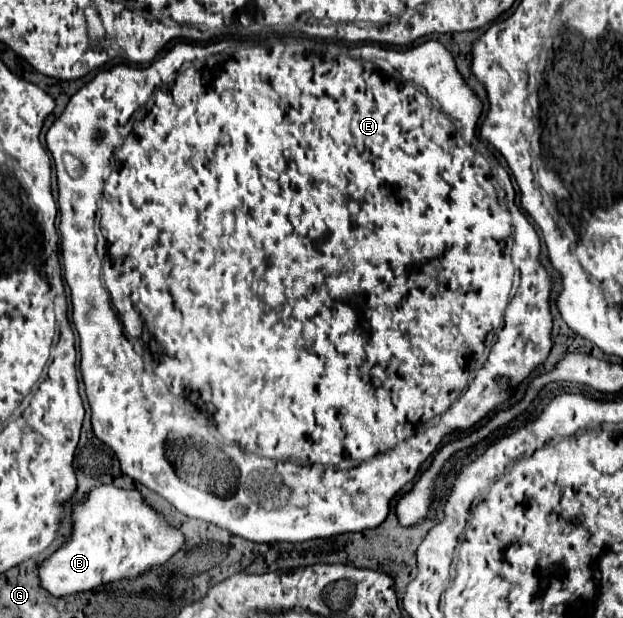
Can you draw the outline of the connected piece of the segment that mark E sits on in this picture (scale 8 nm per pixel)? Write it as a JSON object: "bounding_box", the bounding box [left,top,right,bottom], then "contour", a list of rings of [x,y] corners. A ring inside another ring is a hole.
{"bounding_box":[45,37,553,543],"contour":[[[277,37],[277,39],[273,39],[273,41],[269,41],[269,43],[267,43],[267,41],[265,41],[265,43],[263,43],[263,42],[260,42],[260,41],[253,41],[253,40],[249,40],[249,39],[232,39],[232,38],[231,38],[231,39],[225,39],[225,40],[223,40],[223,41],[219,41],[219,42],[218,42],[218,43],[207,43],[207,45],[199,45],[199,43],[197,43],[197,45],[193,45],[193,43],[175,43],[175,45],[173,45],[173,47],[171,47],[171,49],[169,49],[169,51],[167,51],[167,53],[165,53],[165,55],[161,55],[161,57],[159,57],[159,59],[155,59],[155,61],[153,61],[153,63],[149,63],[149,65],[141,65],[141,67],[129,67],[129,65],[115,65],[115,67],[111,67],[111,69],[107,69],[107,71],[99,71],[99,73],[97,73],[97,75],[95,75],[95,77],[93,77],[93,79],[91,79],[91,81],[89,81],[89,83],[87,83],[87,85],[83,85],[83,87],[81,87],[81,89],[79,89],[79,91],[77,91],[77,93],[75,93],[75,95],[73,95],[73,97],[71,97],[71,101],[69,101],[69,105],[67,105],[67,107],[65,107],[65,111],[63,111],[63,113],[61,113],[61,117],[57,117],[57,119],[55,119],[55,123],[53,123],[53,125],[51,125],[51,127],[49,127],[49,131],[47,131],[47,133],[46,133],[46,135],[45,135],[45,143],[46,143],[46,148],[47,148],[47,150],[48,150],[48,151],[49,151],[49,152],[50,152],[50,154],[51,154],[51,155],[53,155],[53,161],[54,161],[54,165],[55,165],[55,169],[56,169],[56,176],[57,176],[57,182],[58,182],[58,193],[59,193],[59,207],[61,207],[61,225],[59,225],[59,231],[61,231],[61,257],[63,257],[63,269],[65,269],[65,281],[67,281],[67,285],[68,285],[68,286],[69,286],[69,289],[70,289],[70,290],[71,290],[71,303],[72,303],[72,307],[73,307],[73,315],[72,315],[72,321],[73,321],[73,323],[75,323],[75,329],[77,329],[77,333],[79,333],[79,337],[81,337],[81,375],[83,375],[83,383],[85,383],[85,395],[87,395],[87,399],[89,399],[89,405],[91,405],[91,423],[93,423],[93,431],[95,431],[95,435],[97,435],[97,437],[99,437],[99,439],[101,439],[101,441],[103,441],[103,443],[105,443],[105,445],[109,445],[109,447],[111,447],[111,449],[113,449],[113,453],[115,453],[115,455],[117,455],[117,459],[119,459],[119,463],[121,463],[121,471],[123,471],[123,473],[125,473],[125,475],[129,475],[129,477],[131,477],[131,479],[135,479],[135,481],[139,481],[139,483],[143,483],[143,485],[145,485],[145,487],[149,487],[149,489],[151,489],[151,491],[155,491],[155,493],[159,493],[159,495],[161,495],[161,497],[163,497],[163,499],[167,499],[167,501],[169,501],[169,503],[171,503],[171,505],[173,505],[173,507],[175,507],[175,509],[177,509],[177,511],[181,511],[181,513],[185,513],[185,515],[187,515],[187,517],[193,517],[193,519],[201,519],[201,521],[207,521],[207,523],[213,523],[213,525],[217,525],[217,527],[223,527],[223,529],[227,529],[227,531],[231,531],[231,533],[235,533],[235,535],[239,535],[239,537],[243,537],[243,539],[249,539],[249,541],[257,541],[257,543],[271,543],[271,541],[289,541],[289,543],[301,543],[301,541],[311,541],[311,539],[323,539],[323,537],[331,537],[331,535],[341,535],[341,533],[351,533],[351,531],[363,531],[363,529],[373,529],[373,527],[377,527],[377,525],[381,525],[381,523],[383,523],[383,521],[385,521],[385,517],[387,517],[387,513],[389,513],[389,501],[391,501],[391,499],[393,499],[393,495],[395,495],[395,493],[397,493],[397,491],[399,491],[399,489],[401,489],[401,487],[403,487],[403,485],[405,485],[405,483],[409,483],[409,481],[411,481],[411,479],[413,479],[413,477],[415,477],[415,475],[417,475],[417,469],[419,469],[419,467],[421,467],[421,463],[423,463],[423,461],[425,461],[425,459],[427,459],[427,457],[431,457],[431,455],[433,455],[433,453],[435,453],[435,451],[437,451],[437,449],[439,449],[439,445],[441,445],[441,441],[443,441],[443,437],[445,437],[445,435],[451,435],[451,433],[453,433],[453,431],[455,431],[455,429],[469,429],[469,427],[473,427],[473,425],[475,425],[475,423],[479,423],[479,421],[481,421],[481,419],[483,419],[483,417],[485,417],[485,415],[487,415],[487,413],[491,413],[491,411],[493,411],[493,409],[495,409],[495,407],[499,407],[499,405],[501,405],[501,403],[505,403],[505,401],[507,401],[507,399],[509,399],[509,397],[511,397],[511,393],[513,393],[513,387],[515,387],[515,385],[519,385],[519,383],[521,383],[521,381],[523,381],[523,379],[525,379],[525,377],[529,377],[529,375],[531,375],[531,373],[533,373],[533,371],[535,371],[535,369],[537,369],[537,367],[539,367],[539,365],[541,365],[541,363],[543,363],[543,361],[545,361],[545,359],[547,359],[547,355],[549,355],[549,349],[551,349],[551,321],[553,321],[553,319],[551,319],[551,311],[549,311],[549,295],[551,295],[551,277],[549,277],[549,273],[547,273],[547,271],[545,271],[545,269],[543,269],[543,267],[541,267],[541,265],[539,265],[539,249],[541,249],[541,245],[539,245],[539,237],[537,237],[537,231],[535,231],[535,227],[533,227],[533,225],[531,225],[531,221],[529,221],[529,219],[527,219],[527,215],[523,215],[523,211],[521,211],[521,209],[519,209],[519,207],[517,207],[517,205],[515,205],[515,189],[513,189],[513,185],[511,185],[511,177],[509,177],[509,171],[507,171],[507,168],[506,168],[506,167],[503,167],[503,165],[502,165],[502,164],[501,164],[501,163],[500,163],[500,162],[499,162],[499,161],[498,161],[498,159],[497,159],[497,158],[496,158],[496,157],[495,157],[495,156],[494,156],[494,155],[493,155],[493,153],[492,153],[492,152],[491,152],[491,151],[490,151],[490,150],[489,150],[489,149],[488,149],[488,147],[487,147],[487,145],[483,145],[483,143],[481,143],[481,141],[479,141],[479,139],[477,139],[477,135],[475,135],[475,133],[477,133],[477,129],[475,129],[475,127],[477,127],[477,121],[479,121],[479,117],[481,117],[481,111],[483,111],[483,103],[481,103],[481,99],[479,99],[479,97],[477,97],[477,95],[475,95],[475,93],[473,93],[473,91],[471,91],[471,87],[469,87],[469,85],[467,85],[467,83],[465,83],[465,79],[463,79],[463,75],[461,75],[461,73],[459,73],[459,71],[457,71],[457,65],[455,65],[455,59],[453,59],[453,55],[451,55],[451,53],[449,53],[449,51],[447,51],[447,49],[445,49],[445,47],[443,47],[443,45],[441,45],[441,43],[439,43],[439,41],[425,41],[425,43],[421,43],[421,45],[415,45],[415,47],[407,47],[407,49],[393,49],[393,47],[382,47],[382,45],[380,45],[380,44],[377,44],[377,43],[376,43],[376,44],[374,44],[374,43],[371,43],[371,42],[363,42],[363,44],[362,44],[362,45],[343,45],[343,43],[323,43],[323,41],[315,41],[315,39],[307,39],[307,37],[297,37],[297,39],[295,39],[295,37]],[[114,153],[115,153],[115,169],[113,169],[113,171],[111,171],[111,175],[109,175],[109,179],[107,179],[107,174],[108,174],[108,172],[109,172],[109,169],[108,169],[108,165],[109,165],[109,164],[110,164],[110,162],[111,162],[111,161],[112,161],[112,158],[113,158],[113,155],[114,155]],[[101,195],[102,195],[102,198],[101,198],[101,202],[100,202],[100,213],[101,213],[101,220],[100,220],[100,230],[101,230],[101,233],[103,233],[103,237],[104,237],[104,240],[105,240],[105,247],[107,247],[107,255],[105,255],[105,260],[104,260],[104,261],[103,261],[103,277],[105,277],[105,285],[107,285],[107,289],[109,289],[109,295],[111,295],[111,299],[109,299],[109,297],[107,297],[107,289],[105,289],[105,287],[103,287],[103,283],[101,283],[101,259],[99,259],[99,255],[97,255],[97,235],[95,235],[95,211],[97,211],[97,205],[99,205],[99,197],[101,197]],[[485,349],[487,349],[487,351],[489,351],[489,353],[487,353],[487,361],[485,361],[485,363],[483,363],[483,359],[481,359],[481,357],[483,357],[483,355],[485,355]],[[477,359],[481,359],[481,361],[479,361],[479,363],[481,363],[481,367],[479,367],[479,369],[477,369],[477,371],[475,371],[475,361],[477,361]],[[191,439],[193,439],[193,443],[195,443],[195,449],[193,449],[193,451],[191,451],[191,449],[185,449],[185,443],[187,443],[187,445],[189,445],[189,441],[191,441]],[[343,461],[347,461],[347,463],[351,463],[351,467],[349,467],[349,469],[343,469],[343,467],[337,467],[337,465],[339,465],[339,463],[343,463]]]}

